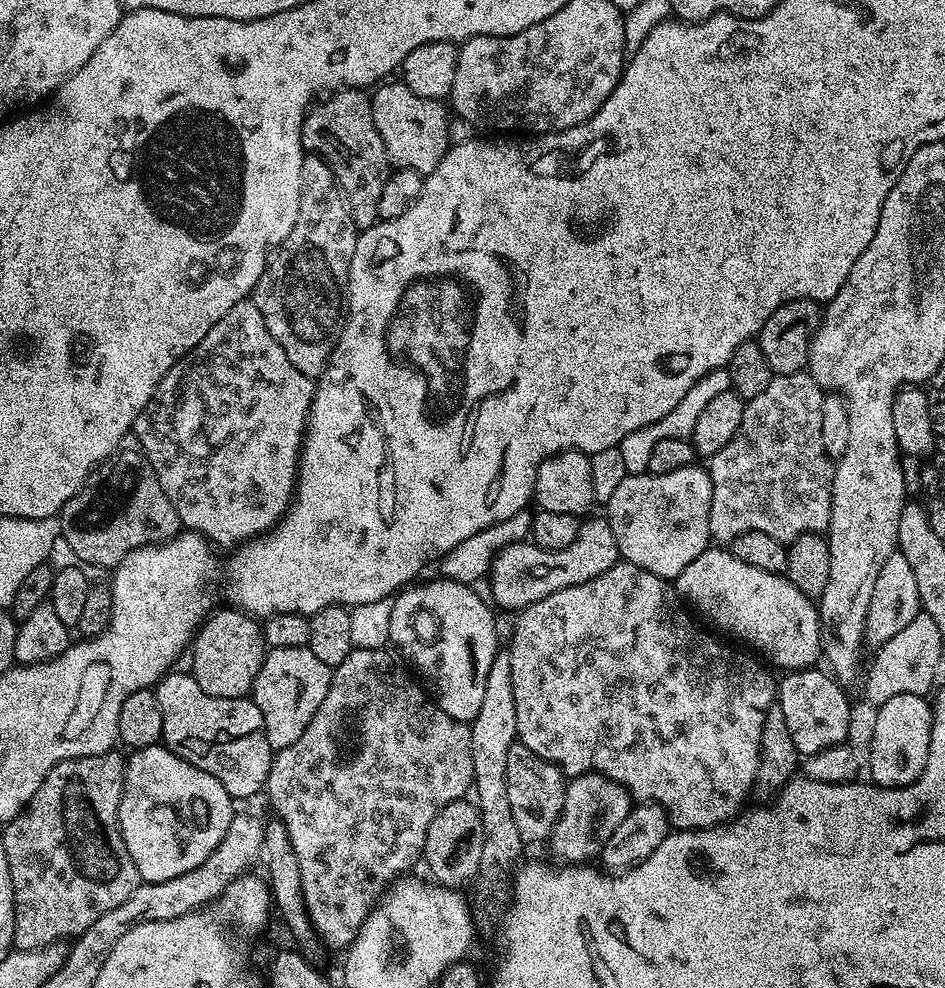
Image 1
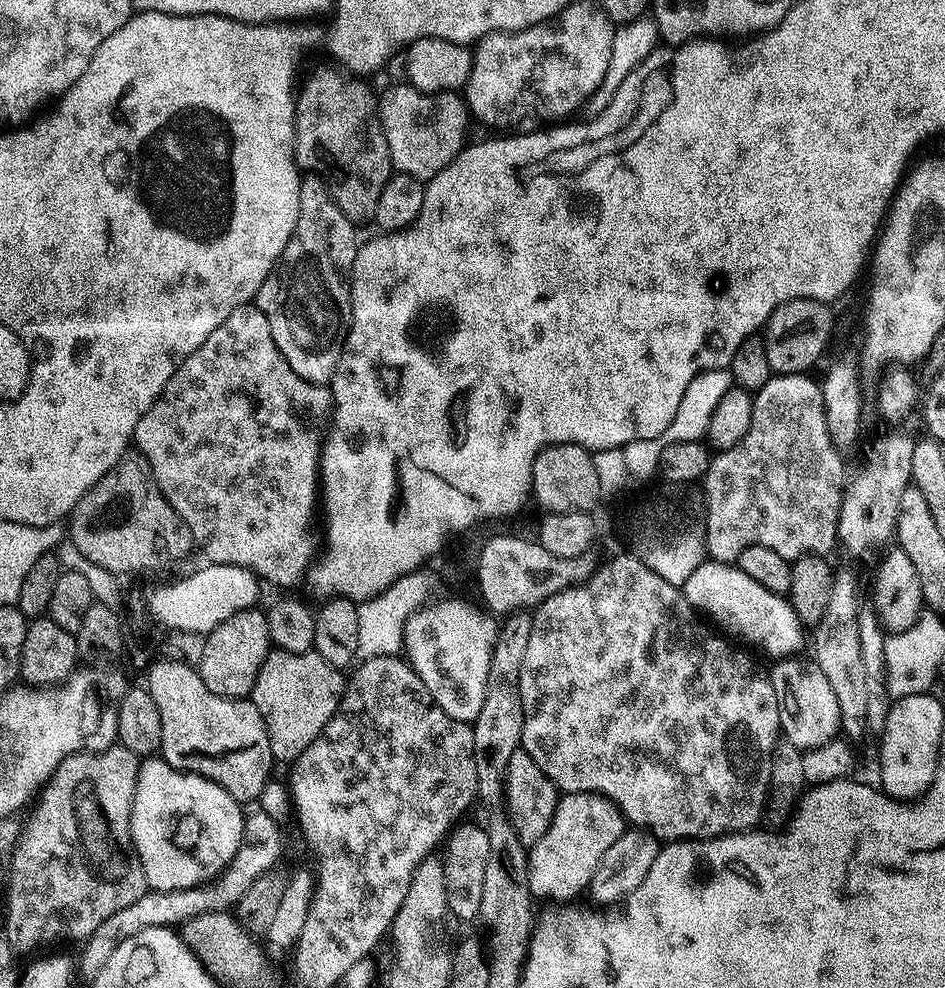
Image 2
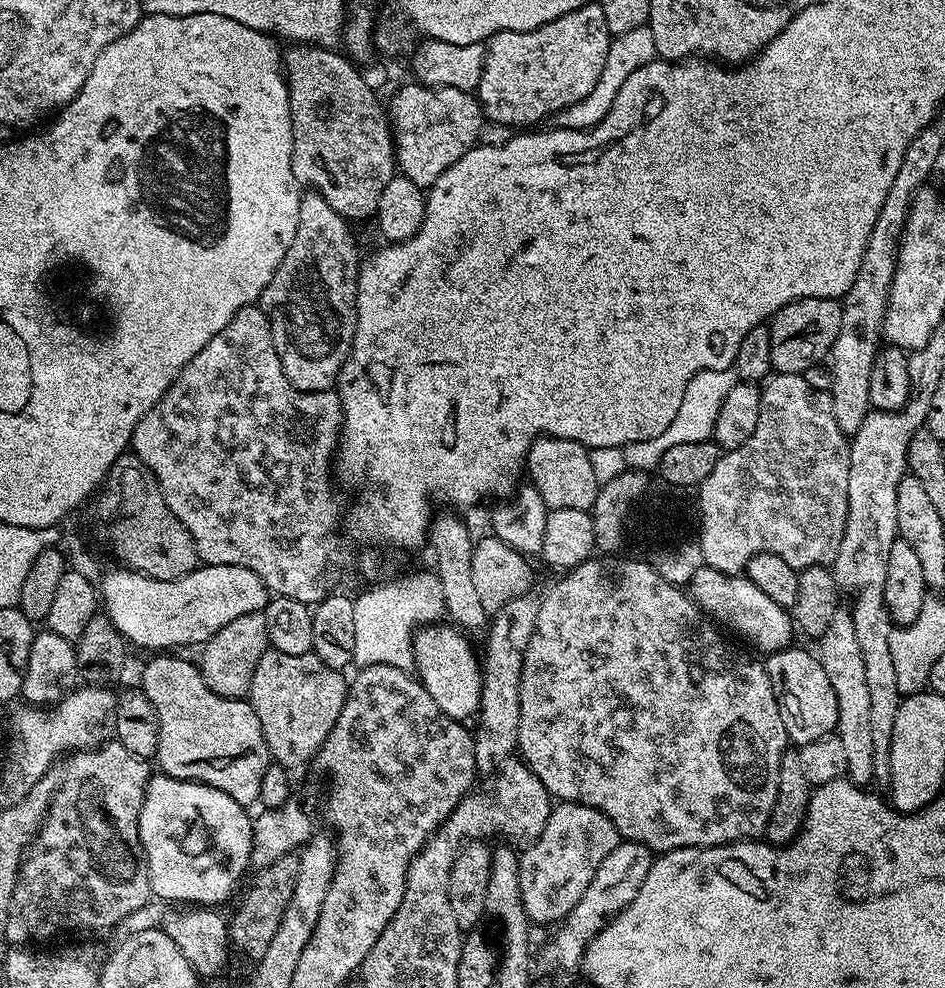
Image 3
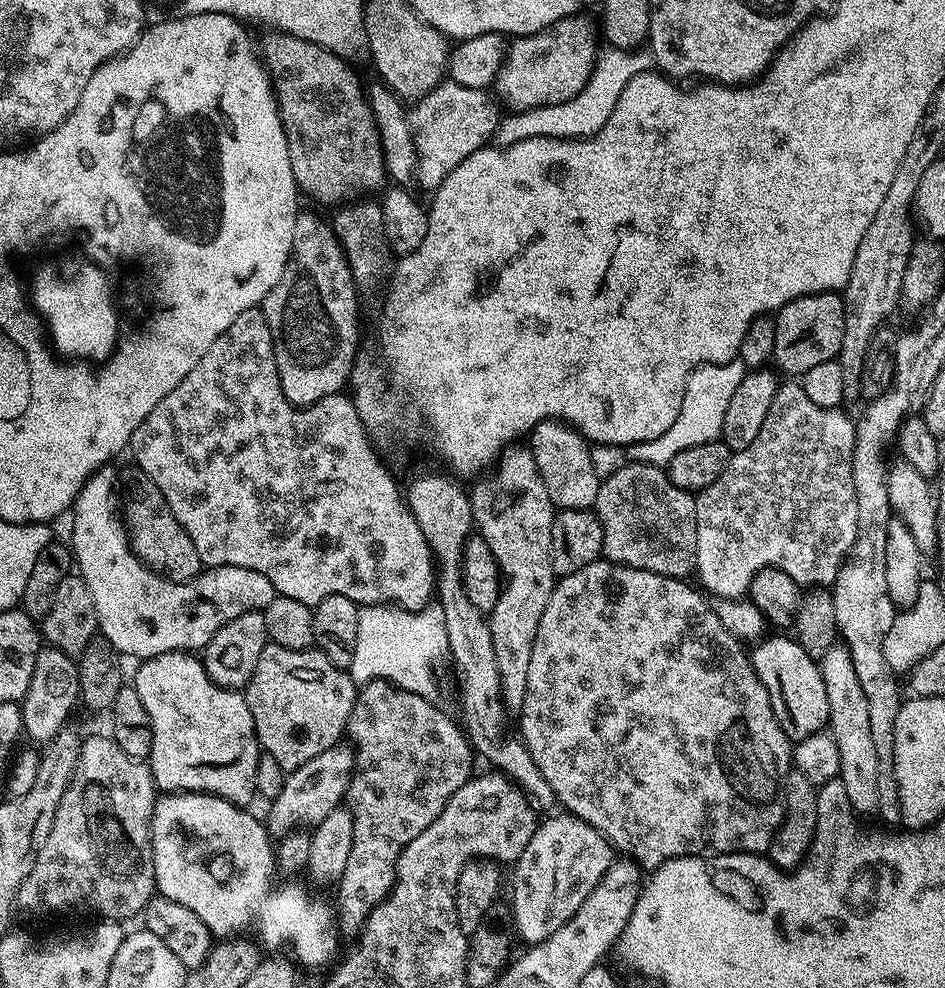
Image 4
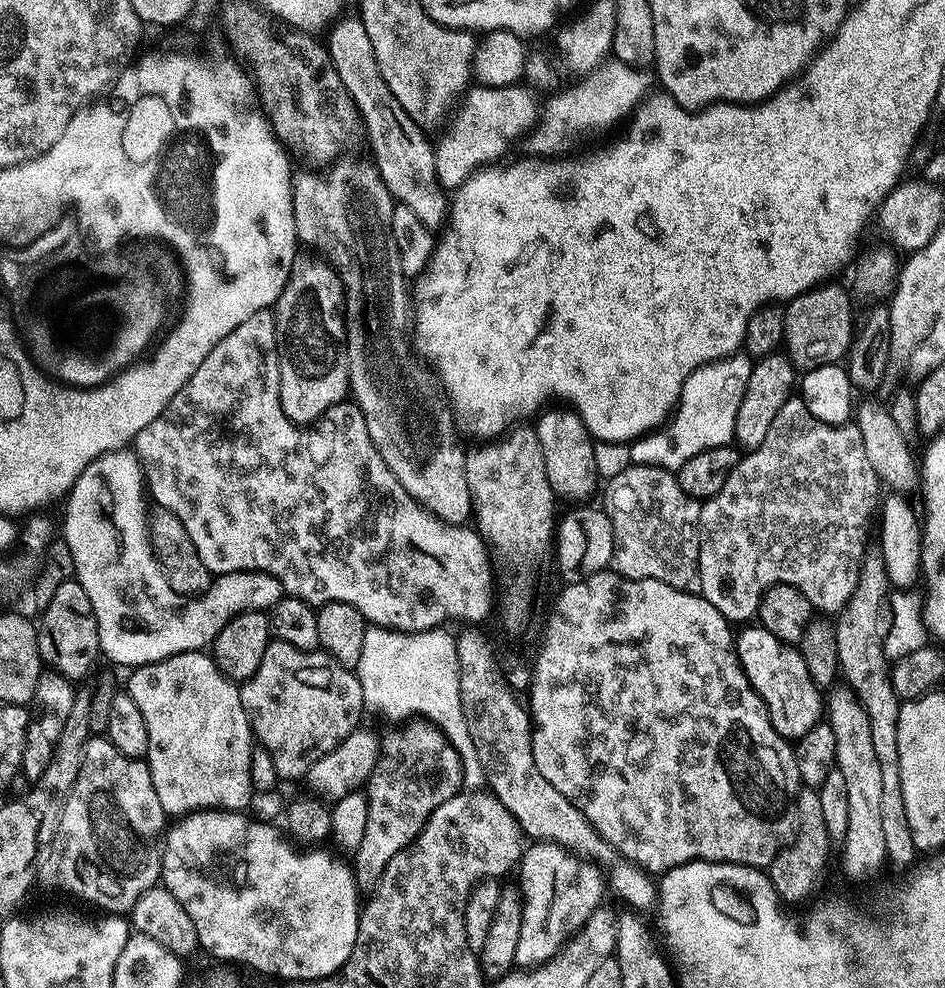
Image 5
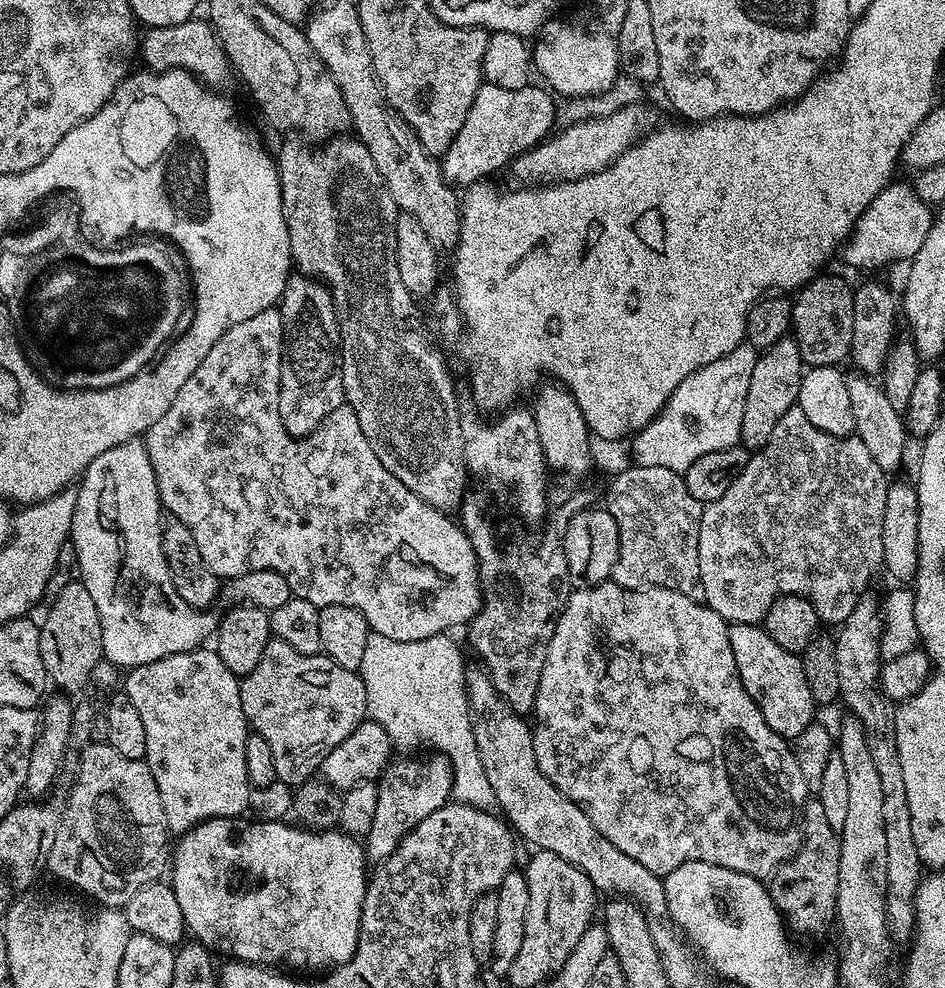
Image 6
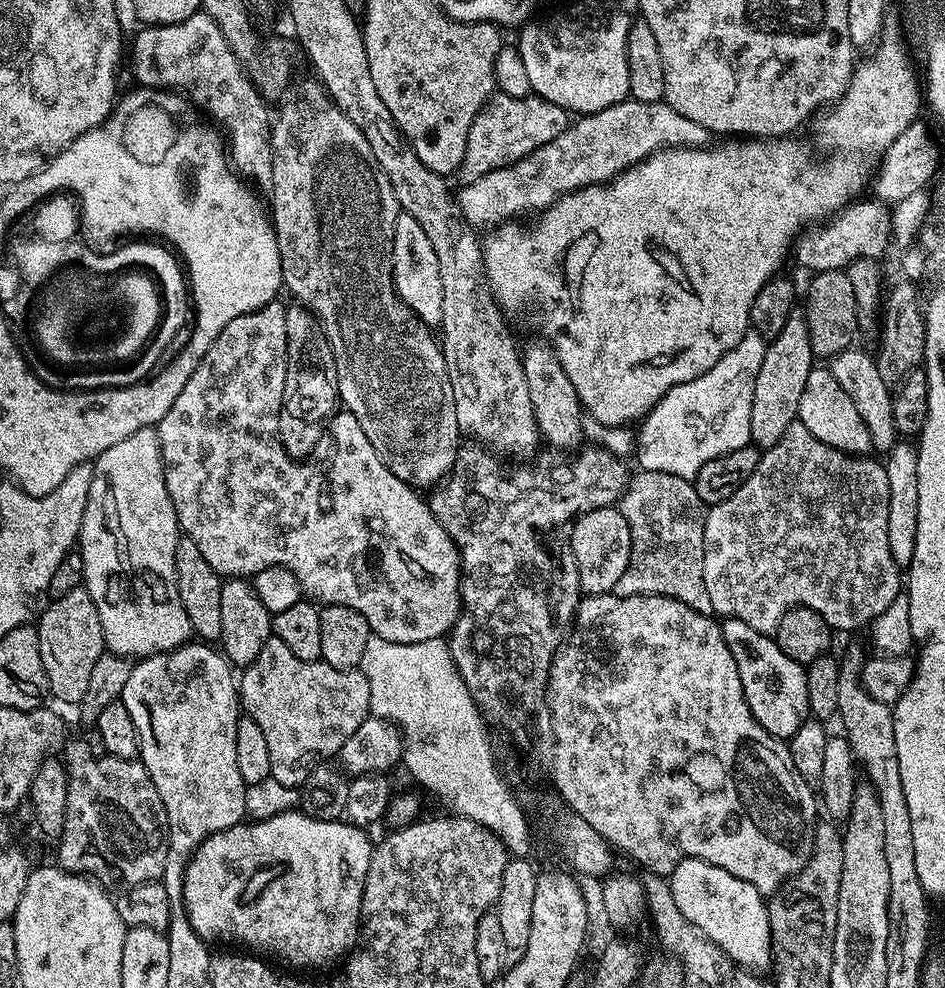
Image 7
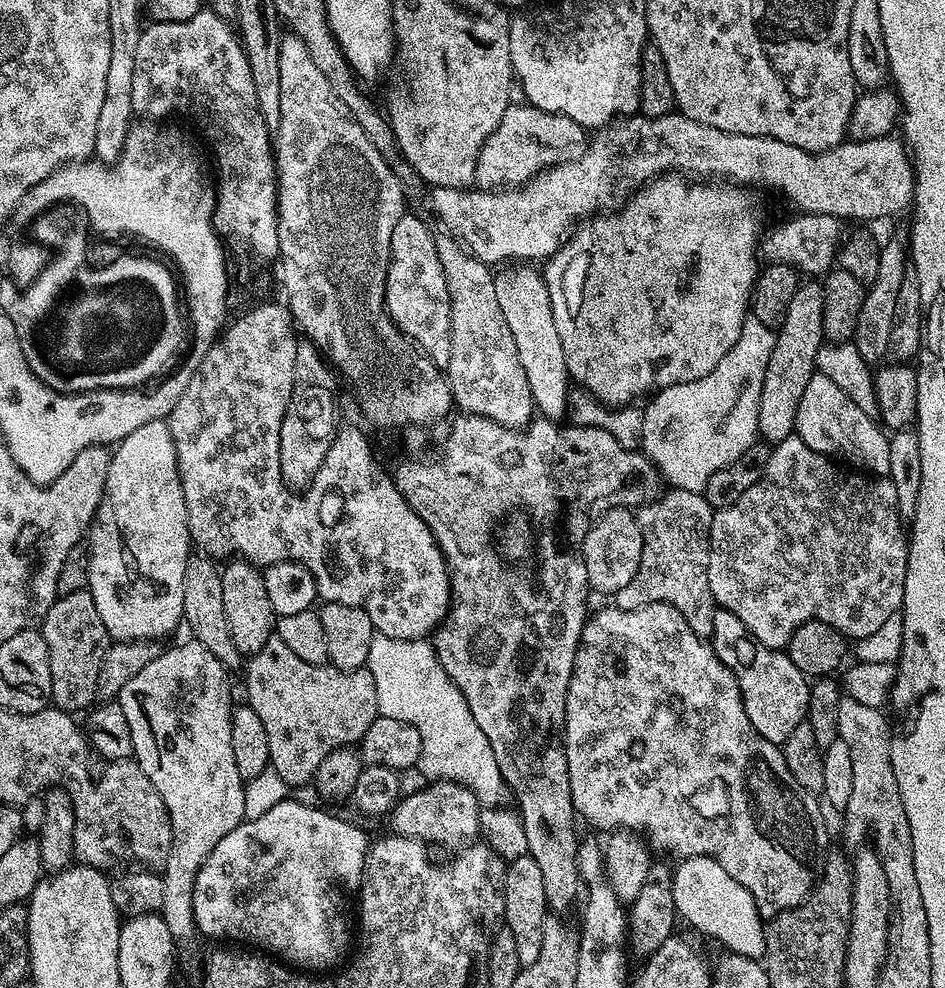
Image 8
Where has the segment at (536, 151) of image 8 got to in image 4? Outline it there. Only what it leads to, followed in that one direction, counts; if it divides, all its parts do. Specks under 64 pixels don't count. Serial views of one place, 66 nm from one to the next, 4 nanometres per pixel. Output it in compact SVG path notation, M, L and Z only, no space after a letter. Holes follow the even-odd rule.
M442 82L407 109L410 134L416 147L415 179L421 180L428 190L435 190L450 170L458 166L458 162L470 158L470 154L493 139L502 119L502 111L497 97L488 94L485 89L470 89L453 82Z

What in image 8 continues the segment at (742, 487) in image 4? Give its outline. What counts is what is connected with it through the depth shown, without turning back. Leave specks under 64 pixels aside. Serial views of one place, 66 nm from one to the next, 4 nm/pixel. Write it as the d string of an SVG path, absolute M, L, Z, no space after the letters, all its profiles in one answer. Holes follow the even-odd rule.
M787 436L782 443L769 451L762 478L758 478L758 482L754 482L754 486L750 486L750 490L746 490L746 494L738 498L738 502L712 513L712 525L708 535L708 585L713 601L719 607L734 613L748 628L748 635L756 643L765 644L767 648L783 649L794 630L808 620L820 620L832 628L837 628L844 637L858 641L866 638L866 634L874 634L874 630L878 630L878 626L882 626L886 618L897 615L903 609L908 540L905 525L904 528L900 525L902 517L897 510L894 486L887 478L877 478L871 474L853 474L851 471L839 472L835 466L837 467L829 457L810 450L800 436Z

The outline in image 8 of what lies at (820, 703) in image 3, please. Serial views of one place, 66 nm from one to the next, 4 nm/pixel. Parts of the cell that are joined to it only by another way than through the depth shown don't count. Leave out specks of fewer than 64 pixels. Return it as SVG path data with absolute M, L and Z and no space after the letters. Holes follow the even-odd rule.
M717 607L713 611L710 643L714 654L730 669L736 679L740 697L746 710L746 718L750 718L754 730L758 730L758 734L762 734L762 738L766 738L770 743L783 746L786 738L790 738L790 733L799 724L805 723L808 715L809 677L804 676L802 670L798 670L798 666L794 666L794 662L790 662L787 651L778 648L767 648L765 644L756 643L748 635L748 628L742 621L725 608Z

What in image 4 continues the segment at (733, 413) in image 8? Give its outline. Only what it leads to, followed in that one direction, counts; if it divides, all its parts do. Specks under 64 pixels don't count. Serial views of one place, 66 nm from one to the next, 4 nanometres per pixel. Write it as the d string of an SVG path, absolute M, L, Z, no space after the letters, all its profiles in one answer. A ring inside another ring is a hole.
M740 359L729 364L700 364L688 375L688 385L682 394L682 410L678 410L678 418L670 425L666 434L658 434L658 438L650 438L646 442L627 445L626 456L637 464L652 464L655 468L664 468L682 450L690 446L702 446L702 442L720 439L722 421L726 418L726 409L734 390L738 390L738 382L742 382L745 366Z

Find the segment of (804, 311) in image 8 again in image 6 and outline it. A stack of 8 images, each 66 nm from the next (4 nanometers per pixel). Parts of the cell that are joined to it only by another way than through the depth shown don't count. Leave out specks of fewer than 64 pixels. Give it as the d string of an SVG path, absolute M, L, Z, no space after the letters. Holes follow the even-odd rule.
M795 339L779 340L774 346L763 349L757 355L754 374L750 378L750 390L746 394L746 406L742 410L742 430L740 444L749 450L759 450L770 442L770 433L786 410L797 407L800 398L802 378L806 365Z

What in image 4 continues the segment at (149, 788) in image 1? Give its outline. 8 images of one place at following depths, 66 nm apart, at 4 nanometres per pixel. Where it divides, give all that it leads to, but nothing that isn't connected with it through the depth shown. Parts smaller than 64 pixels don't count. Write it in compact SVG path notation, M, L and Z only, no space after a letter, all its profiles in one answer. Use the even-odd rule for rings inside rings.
M173 792L161 795L152 811L152 857L159 895L186 906L186 910L194 910L194 914L206 922L213 937L232 938L243 933L240 932L243 928L252 927L256 928L259 943L265 949L280 950L285 944L297 965L305 964L308 968L331 965L337 959L336 947L341 940L337 913L329 901L328 905L324 900L315 900L302 885L292 881L295 879L276 884L276 851L273 837L258 818L250 818L241 805L231 804L220 796L209 796L206 792Z

